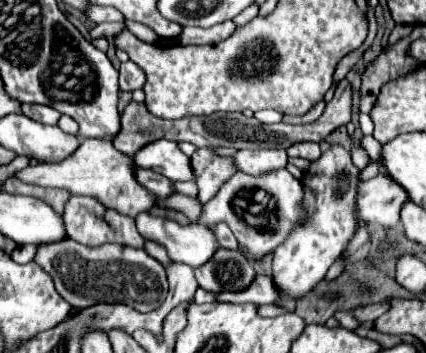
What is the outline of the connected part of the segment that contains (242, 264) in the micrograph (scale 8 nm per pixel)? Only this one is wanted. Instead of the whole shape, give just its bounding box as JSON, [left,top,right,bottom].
[195,248,255,292]

